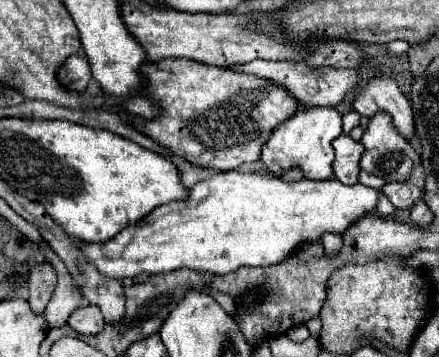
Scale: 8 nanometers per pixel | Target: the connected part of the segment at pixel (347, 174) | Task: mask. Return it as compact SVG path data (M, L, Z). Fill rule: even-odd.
M340 134L336 142L332 142L332 146L336 150L336 158L332 162L336 180L340 180L342 184L358 184L358 172L360 172L358 160L360 160L360 154L364 152L362 144L354 142L346 134Z

